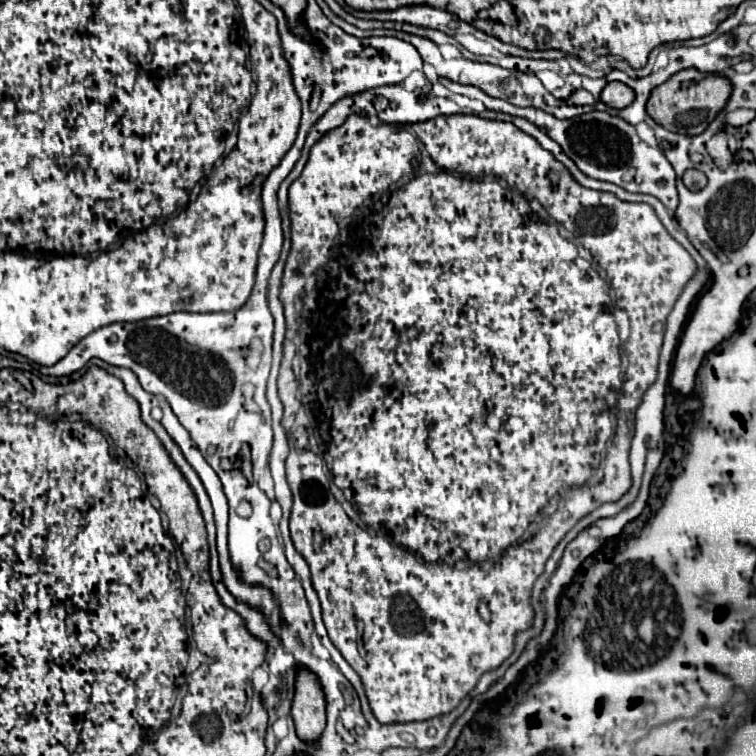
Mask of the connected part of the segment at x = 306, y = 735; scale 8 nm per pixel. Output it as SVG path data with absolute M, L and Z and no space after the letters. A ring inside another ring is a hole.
M303 668L297 672L291 716L299 740L305 740L305 744L315 744L321 738L321 732L325 730L323 690L317 676Z

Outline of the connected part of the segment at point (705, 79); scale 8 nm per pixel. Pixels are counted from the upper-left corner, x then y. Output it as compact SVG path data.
M689 68L685 72L677 72L665 84L661 84L651 92L651 98L647 102L647 112L657 124L661 124L671 132L697 136L705 132L705 128L727 106L731 92L733 92L733 86L729 78L721 74L703 74L697 68Z

